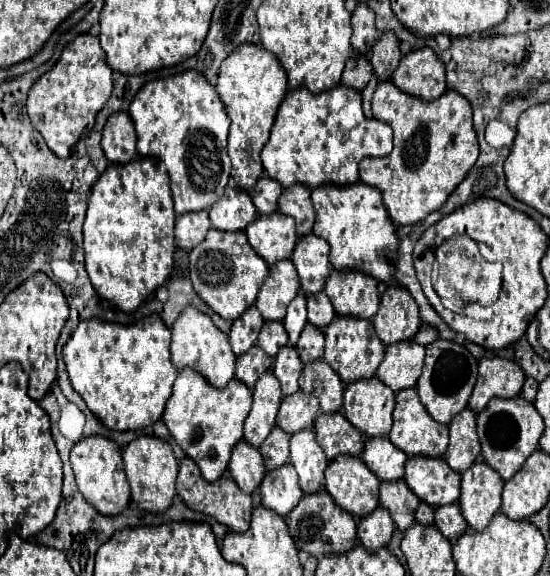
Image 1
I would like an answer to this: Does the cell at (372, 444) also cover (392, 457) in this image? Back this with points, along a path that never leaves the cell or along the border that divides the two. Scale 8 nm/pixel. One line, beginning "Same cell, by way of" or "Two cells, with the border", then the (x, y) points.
Same cell, by way of (384, 459), (388, 465)

